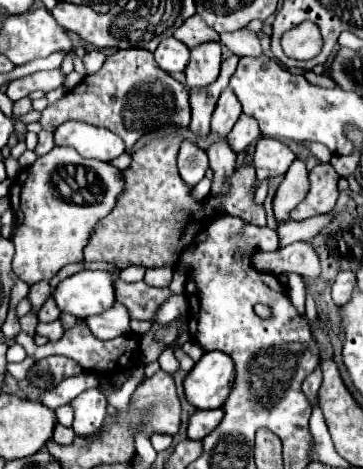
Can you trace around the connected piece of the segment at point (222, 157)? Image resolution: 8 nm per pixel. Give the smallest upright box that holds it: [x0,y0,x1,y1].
[207,139,237,193]

